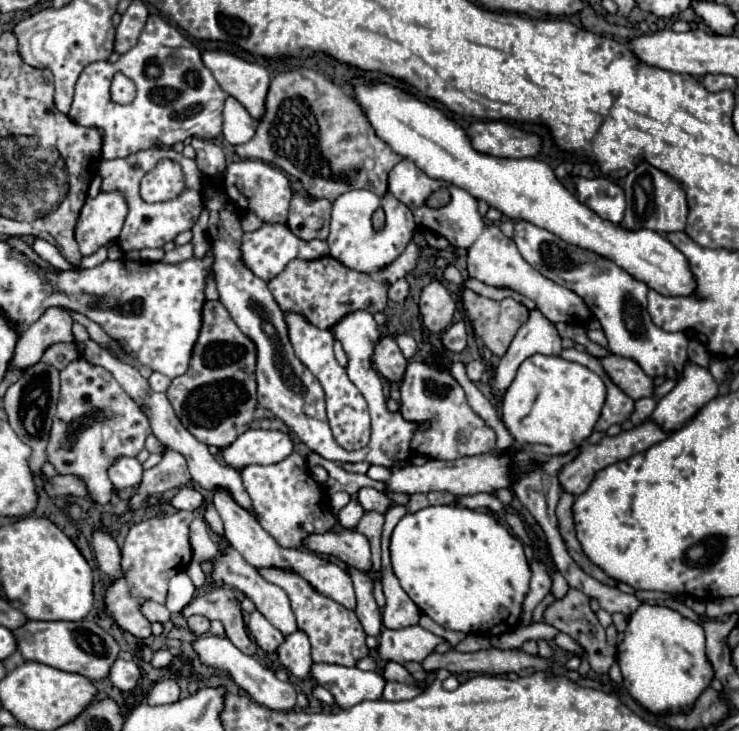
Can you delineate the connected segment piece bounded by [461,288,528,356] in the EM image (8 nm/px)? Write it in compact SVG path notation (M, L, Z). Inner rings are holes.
M464 288L461 293L462 309L465 318L472 324L474 336L480 338L484 342L484 346L494 354L494 356L504 356L504 352L508 350L514 334L518 332L518 328L528 320L528 308L512 298L504 298L500 302L490 298L484 298L468 288Z

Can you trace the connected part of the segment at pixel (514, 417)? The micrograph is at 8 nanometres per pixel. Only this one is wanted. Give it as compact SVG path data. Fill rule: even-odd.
M534 354L526 358L512 384L504 392L502 398L502 422L508 428L508 432L514 436L514 440L530 454L538 456L556 456L556 454L566 454L574 448L578 448L594 430L594 424L598 422L602 404L606 398L606 388L604 382L600 380L598 374L590 372L582 364L574 364L568 360L562 360L562 356L544 356L544 354Z

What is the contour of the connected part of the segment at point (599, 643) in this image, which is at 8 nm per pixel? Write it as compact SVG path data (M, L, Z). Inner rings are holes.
M570 588L564 598L554 600L554 602L544 610L544 616L542 616L542 618L544 618L546 624L550 624L550 626L558 628L560 632L566 632L568 636L572 636L572 638L584 648L584 652L586 652L586 656L588 656L588 662L590 662L590 666L592 666L592 670L594 670L596 674L600 674L600 676L602 676L602 674L608 674L610 666L612 666L614 660L616 660L616 648L606 642L604 628L602 628L602 624L598 622L596 614L590 610L588 596L586 596L584 592L578 592L578 590Z

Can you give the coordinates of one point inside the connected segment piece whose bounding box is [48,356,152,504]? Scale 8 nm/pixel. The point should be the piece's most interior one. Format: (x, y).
(96, 422)

